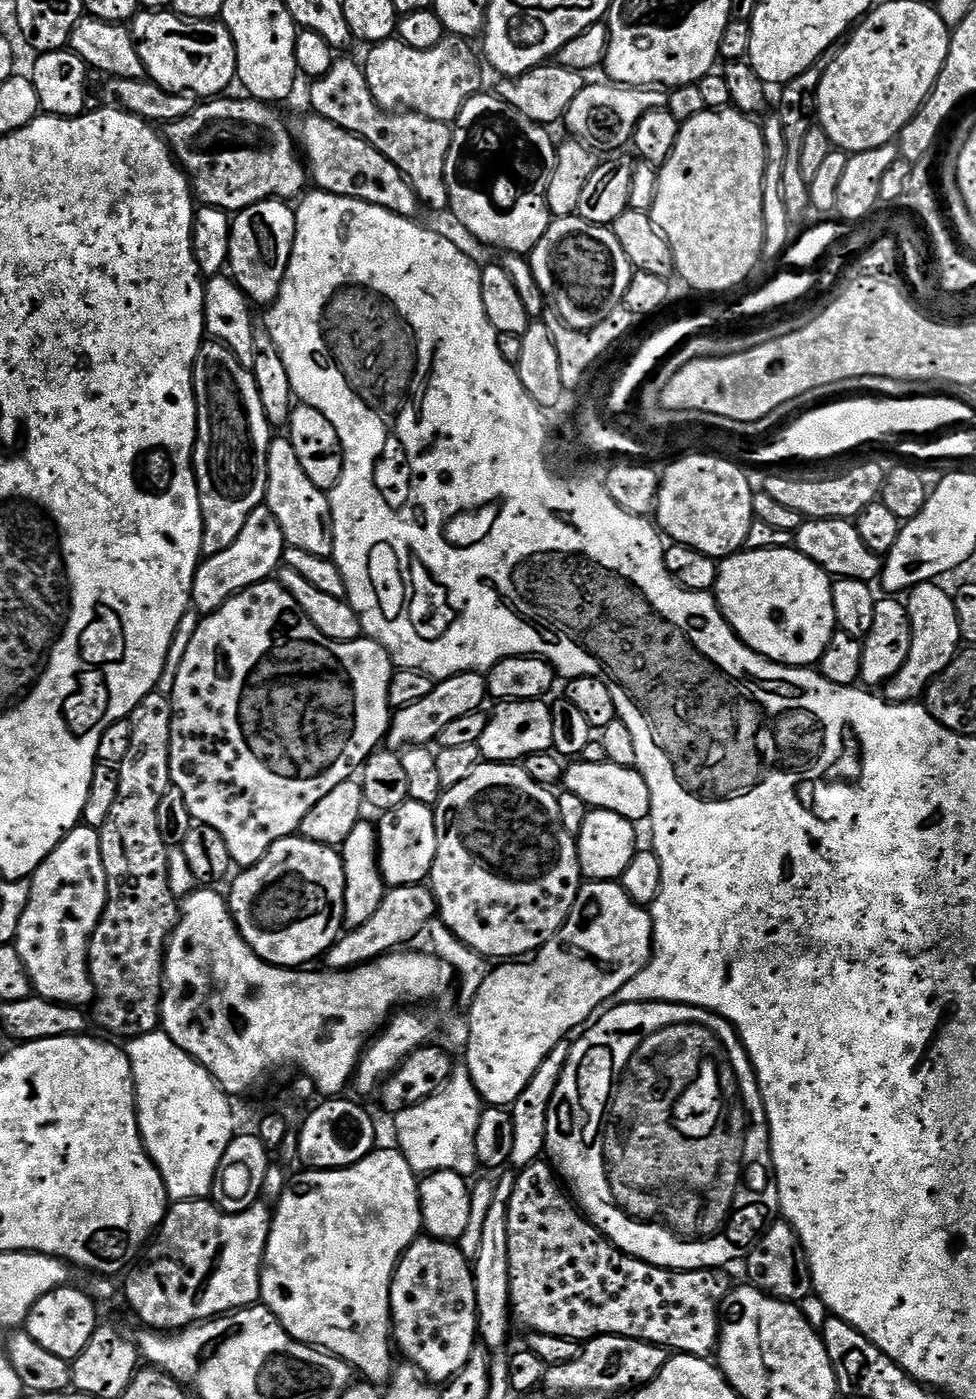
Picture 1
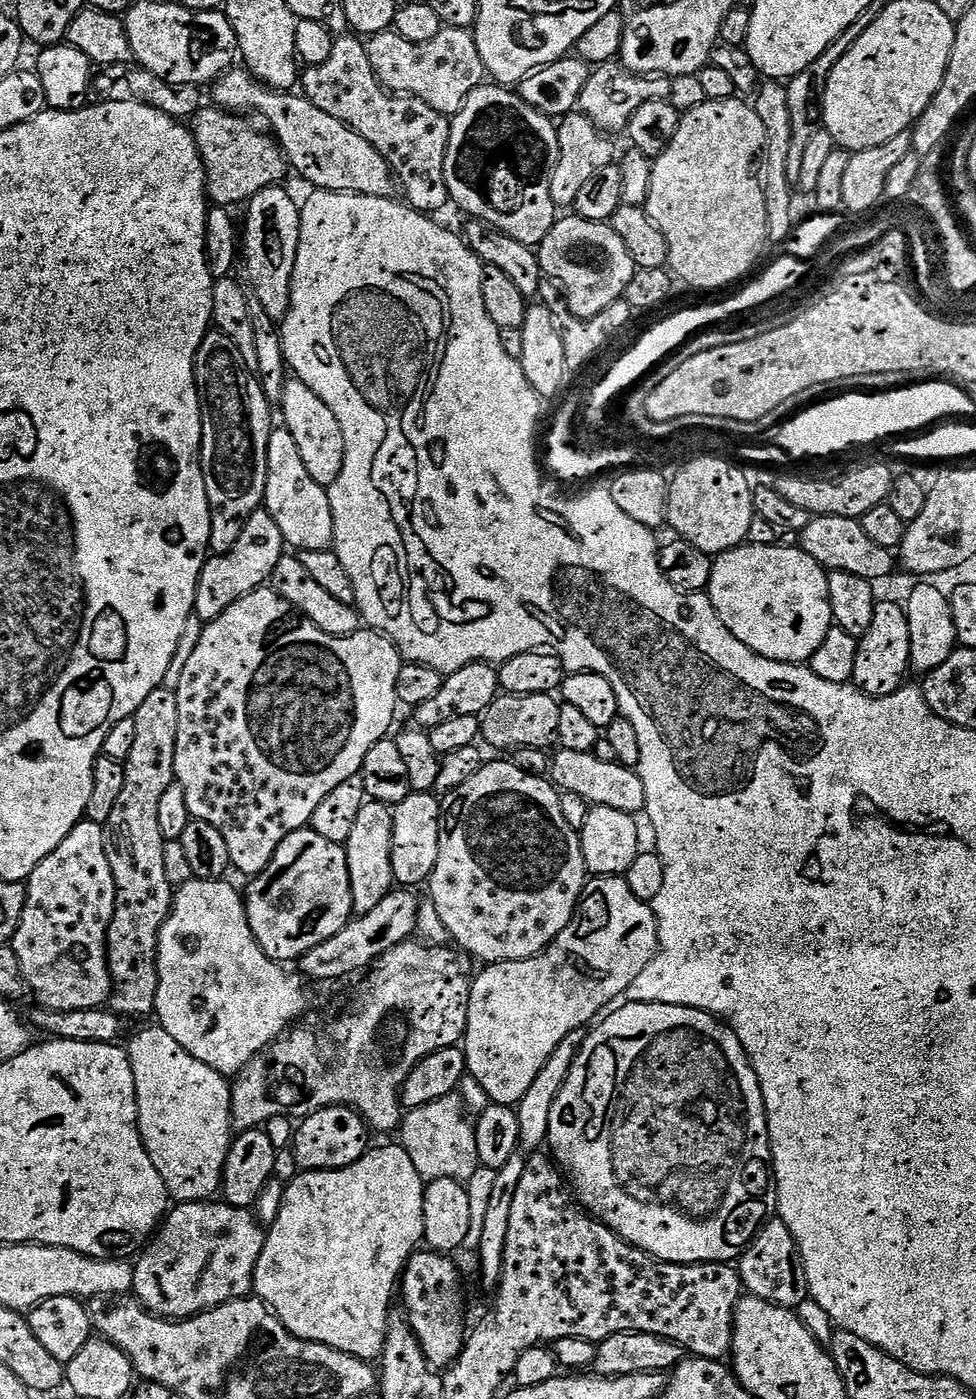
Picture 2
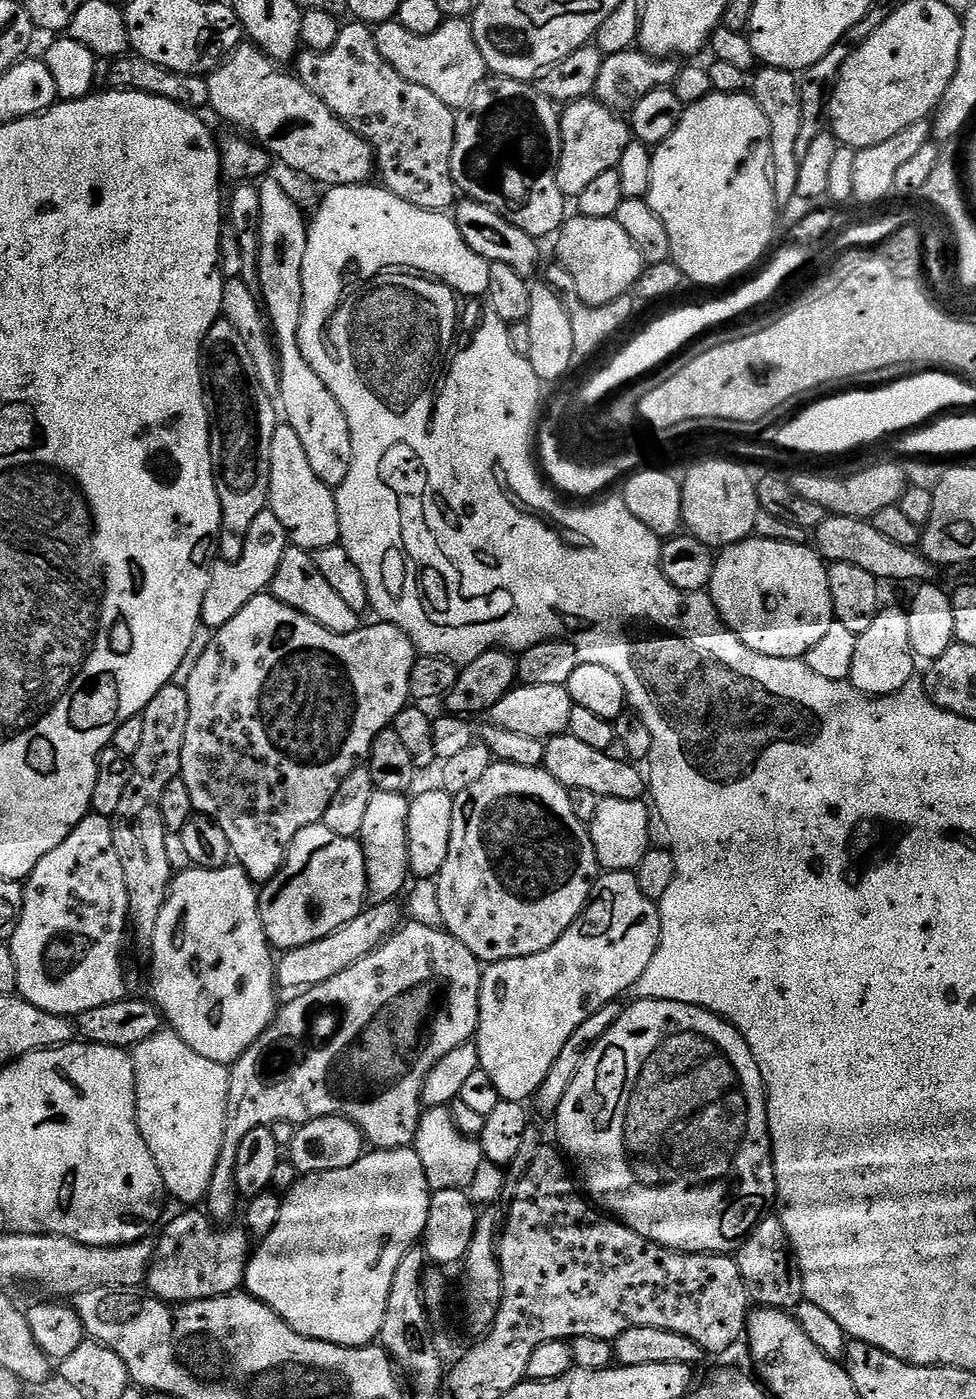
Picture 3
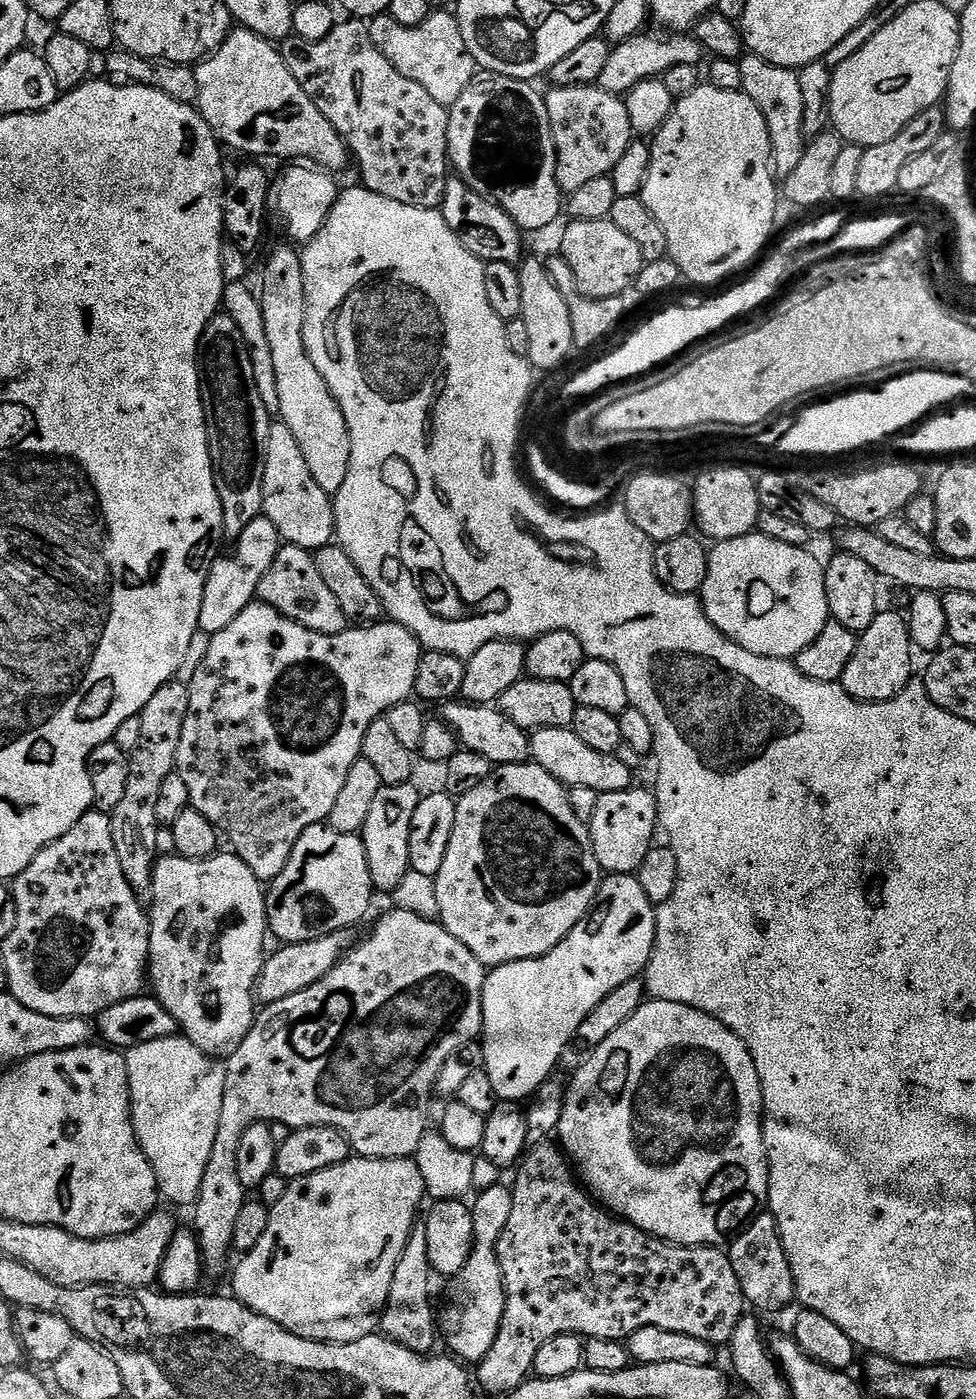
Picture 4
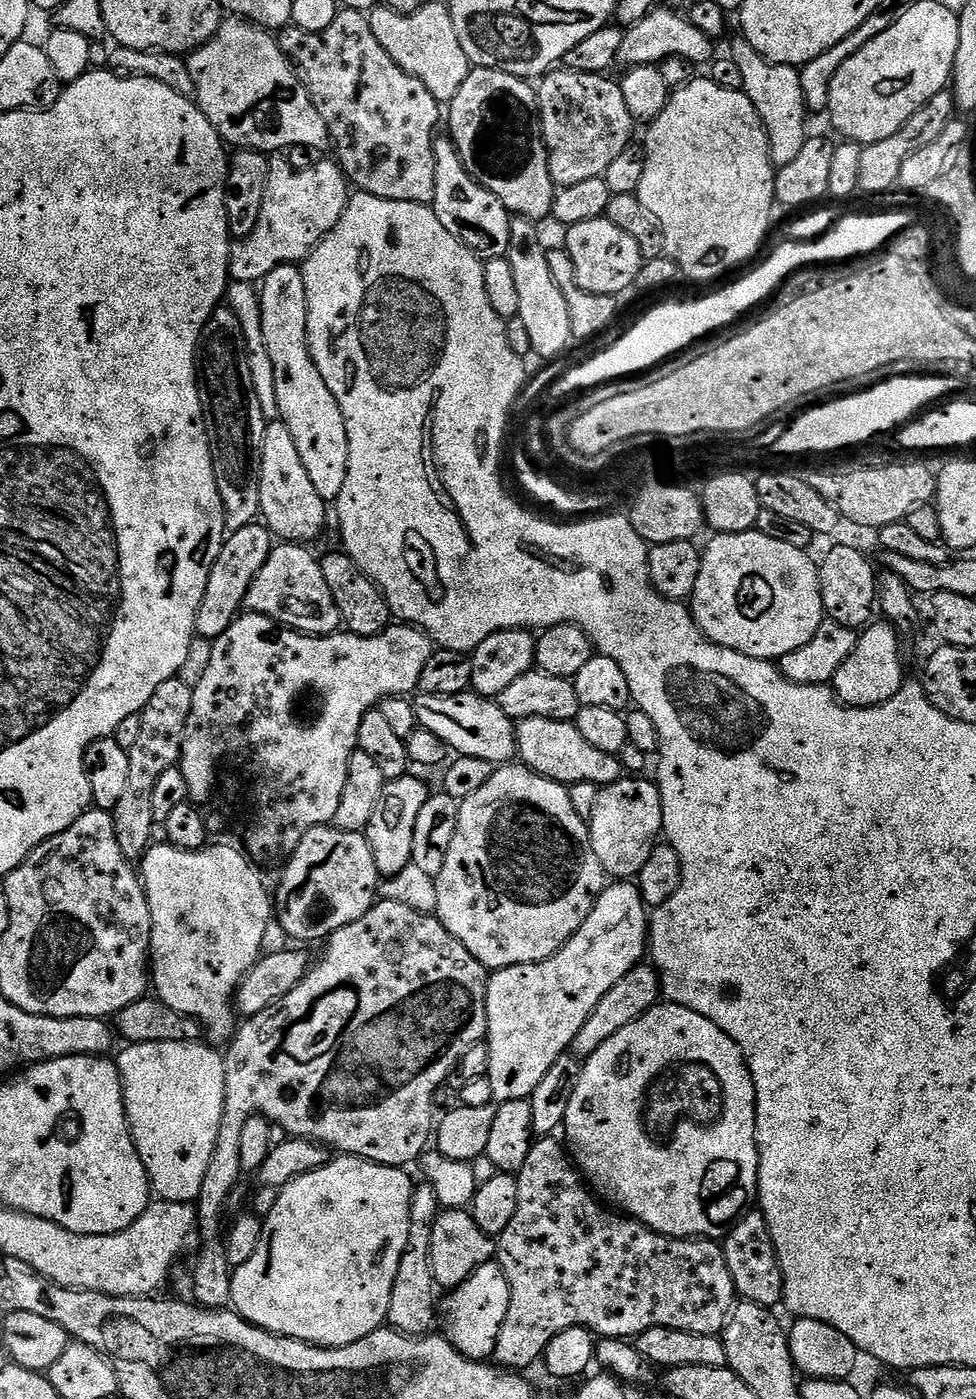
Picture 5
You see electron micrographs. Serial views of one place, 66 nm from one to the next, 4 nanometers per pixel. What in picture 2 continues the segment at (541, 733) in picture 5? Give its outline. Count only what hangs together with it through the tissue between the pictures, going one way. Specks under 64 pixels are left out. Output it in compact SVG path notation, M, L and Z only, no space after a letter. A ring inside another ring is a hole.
M565 748L557 753L550 760L550 779L560 792L581 795L592 806L601 804L633 814L645 811L646 790L639 771L624 768L618 763L600 762L592 752L575 752Z

